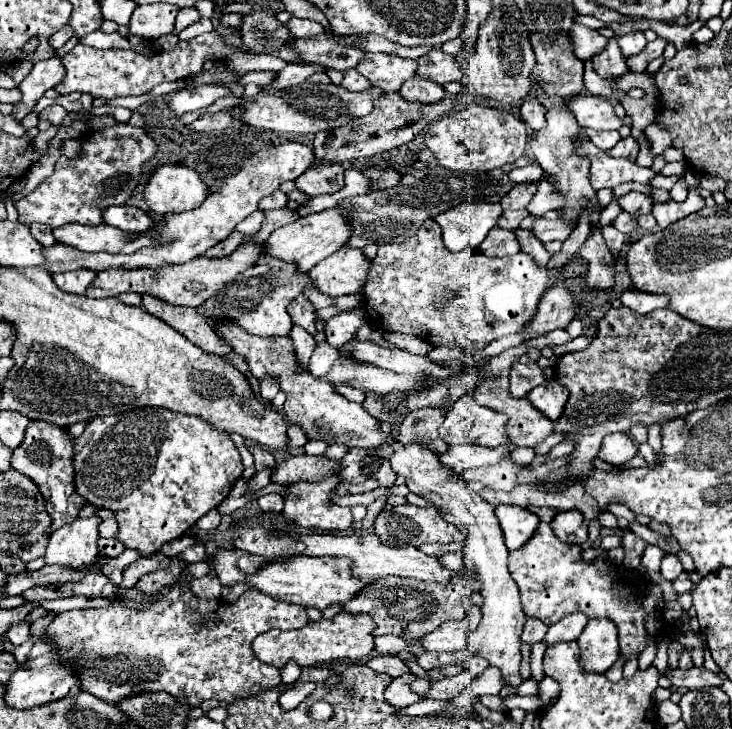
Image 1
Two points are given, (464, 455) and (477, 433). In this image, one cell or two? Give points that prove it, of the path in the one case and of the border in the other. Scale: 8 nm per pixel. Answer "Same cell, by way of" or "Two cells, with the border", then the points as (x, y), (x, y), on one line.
Two cells, with the border (449, 448), (453, 446), (467, 444), (476, 444), (489, 448), (500, 448), (502, 445), (510, 443)

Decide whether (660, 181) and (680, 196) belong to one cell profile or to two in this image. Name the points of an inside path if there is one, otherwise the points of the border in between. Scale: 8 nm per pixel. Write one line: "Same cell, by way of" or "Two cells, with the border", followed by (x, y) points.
Two cells, with the border (669, 191), (680, 180), (680, 176)

